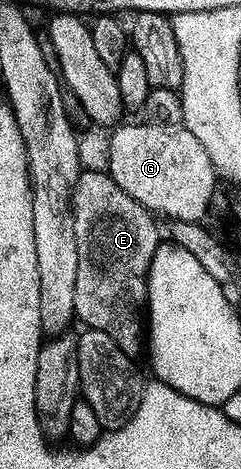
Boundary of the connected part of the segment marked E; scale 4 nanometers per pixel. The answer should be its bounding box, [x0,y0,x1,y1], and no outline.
[73,169,160,357]

